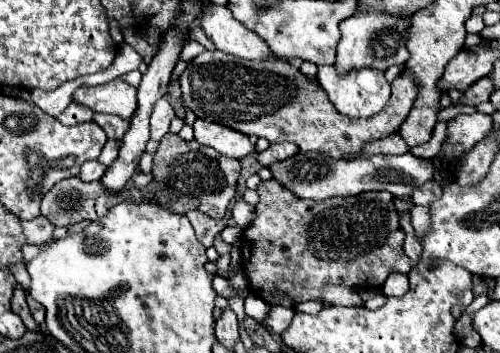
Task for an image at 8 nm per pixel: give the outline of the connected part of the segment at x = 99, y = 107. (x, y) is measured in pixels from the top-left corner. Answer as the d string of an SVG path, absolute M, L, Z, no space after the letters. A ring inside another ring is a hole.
M115 78L101 86L77 88L73 100L83 106L89 106L95 112L117 114L129 120L137 110L137 88L127 84L123 78Z

